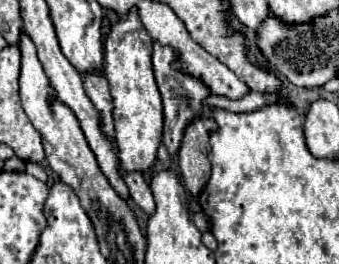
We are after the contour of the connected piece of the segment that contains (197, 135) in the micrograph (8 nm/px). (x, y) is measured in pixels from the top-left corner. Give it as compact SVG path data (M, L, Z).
M202 117L192 125L188 125L182 147L178 151L178 167L182 183L194 197L204 189L206 181L210 179L210 161L208 161L210 131L204 125L204 121L214 121L214 119Z

